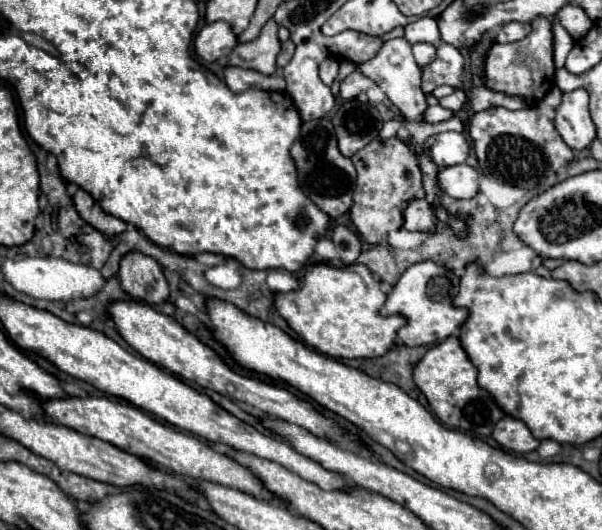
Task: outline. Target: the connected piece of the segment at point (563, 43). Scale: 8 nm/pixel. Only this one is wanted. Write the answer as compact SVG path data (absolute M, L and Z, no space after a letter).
M559 21L552 22L553 32L553 52L555 68L562 68L565 65L566 56L572 50L575 40L570 38L570 34L566 32Z

